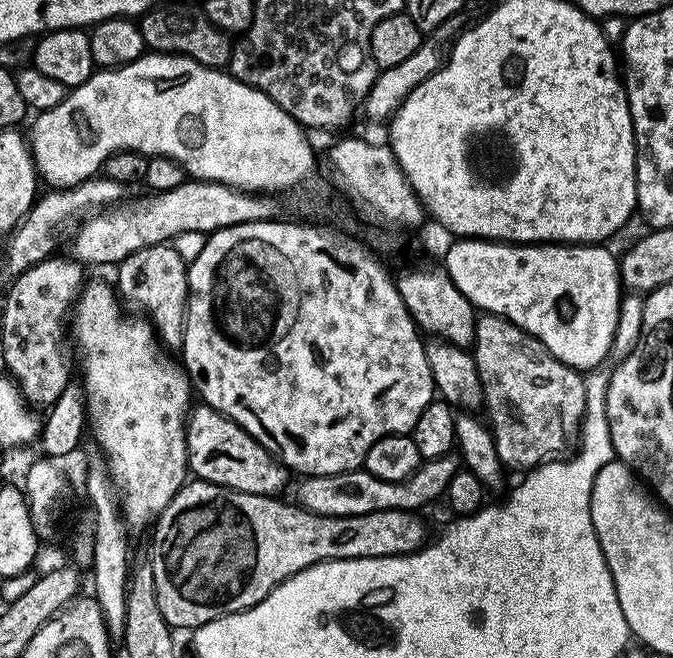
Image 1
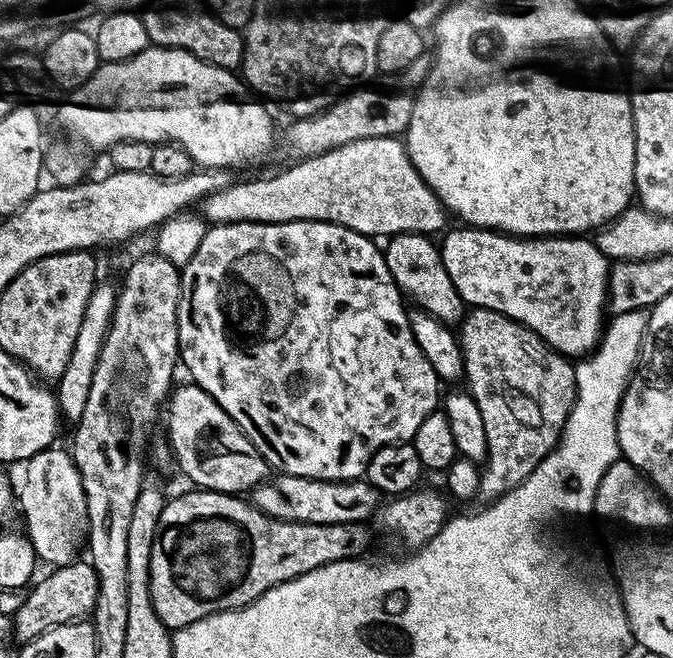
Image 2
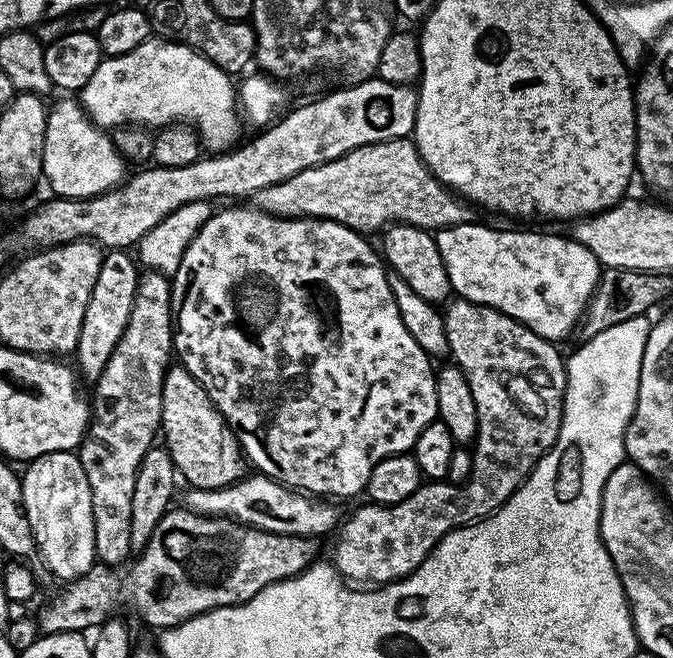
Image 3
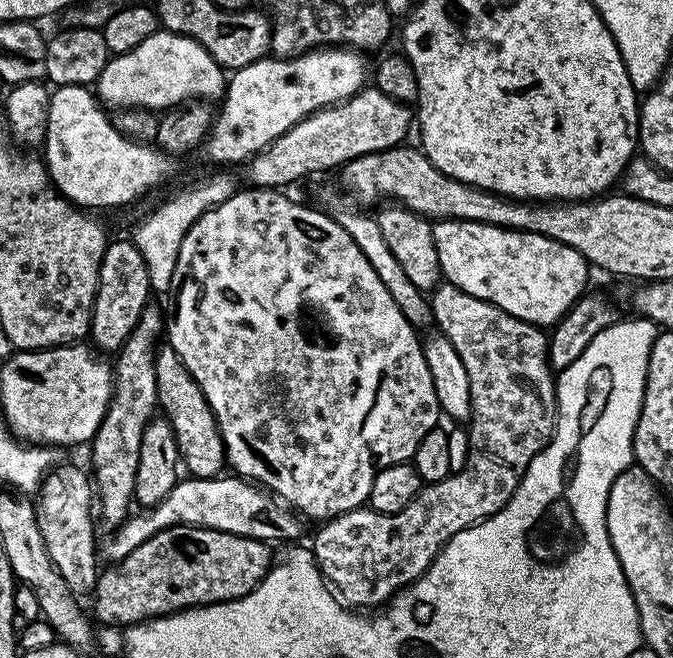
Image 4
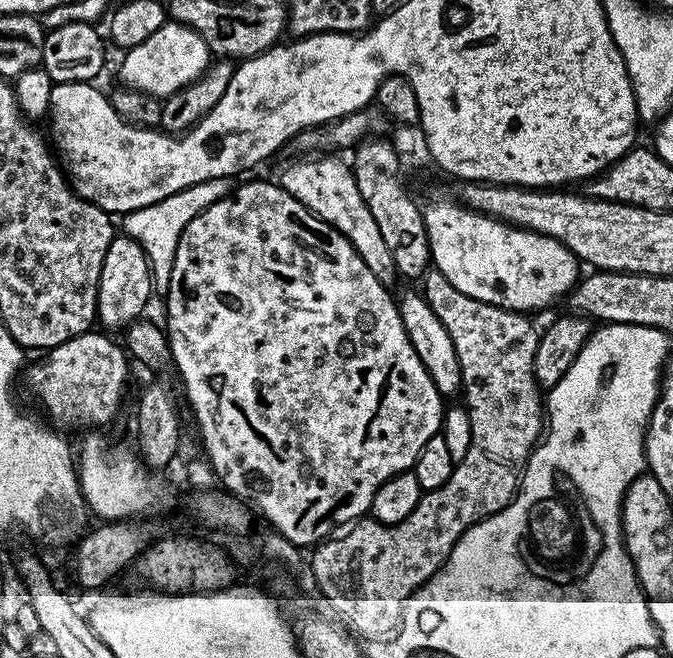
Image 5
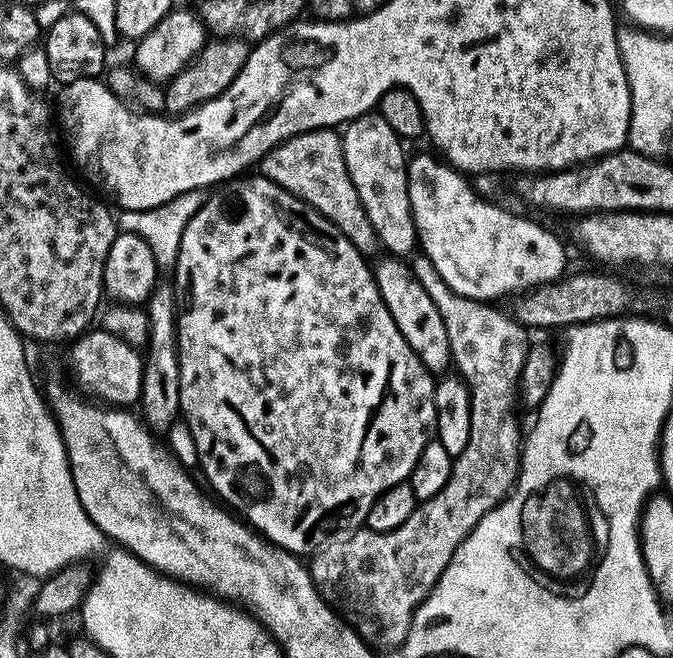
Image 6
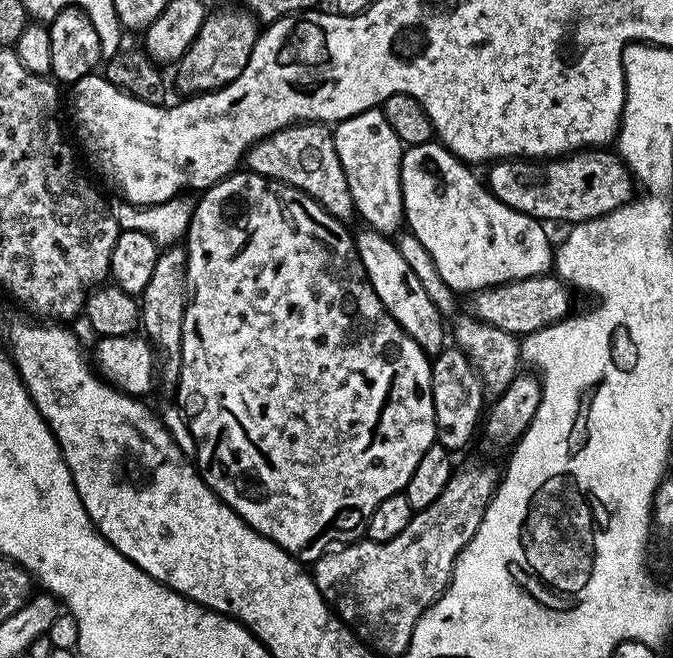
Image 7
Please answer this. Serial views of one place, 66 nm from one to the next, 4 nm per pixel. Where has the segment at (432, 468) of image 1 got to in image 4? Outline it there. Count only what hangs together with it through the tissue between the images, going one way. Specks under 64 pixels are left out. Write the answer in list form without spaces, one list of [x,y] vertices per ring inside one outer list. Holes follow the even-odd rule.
[[[188,476],[177,481],[174,490],[163,501],[140,514],[133,513],[115,531],[123,553],[133,552],[163,528],[176,524],[217,529],[219,532],[248,536],[251,540],[296,540],[300,536],[301,517],[289,510],[273,493],[257,486],[253,481],[237,476],[195,478]],[[288,511],[288,512],[287,512]],[[300,519],[300,520],[299,520]]]

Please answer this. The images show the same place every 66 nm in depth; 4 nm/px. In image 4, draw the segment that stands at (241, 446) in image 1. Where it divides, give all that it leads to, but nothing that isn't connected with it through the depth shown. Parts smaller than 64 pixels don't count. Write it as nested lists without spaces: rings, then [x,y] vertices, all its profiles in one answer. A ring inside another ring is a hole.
[[[167,344],[157,349],[155,364],[156,401],[163,417],[174,430],[185,469],[195,478],[217,477],[226,462],[224,444],[216,427],[215,416],[209,410],[200,387],[193,382],[177,352]]]

